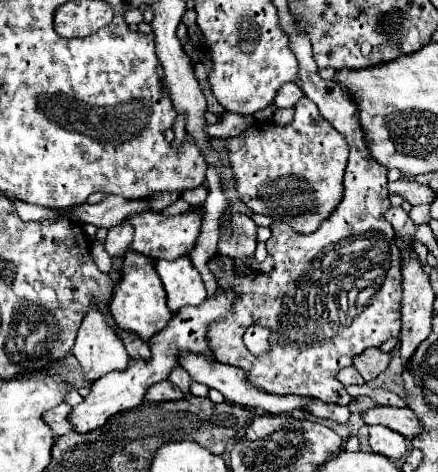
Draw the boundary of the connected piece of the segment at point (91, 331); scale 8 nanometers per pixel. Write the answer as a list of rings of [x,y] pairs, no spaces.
[[[99,299],[91,301],[91,307],[89,307],[87,315],[83,317],[77,341],[73,345],[73,353],[75,353],[75,357],[79,359],[79,363],[85,371],[85,379],[89,379],[89,381],[95,381],[109,371],[125,369],[125,363],[129,361],[129,355],[125,351],[125,345],[121,343],[121,337],[117,335],[117,329],[109,323],[109,311],[101,309]]]

